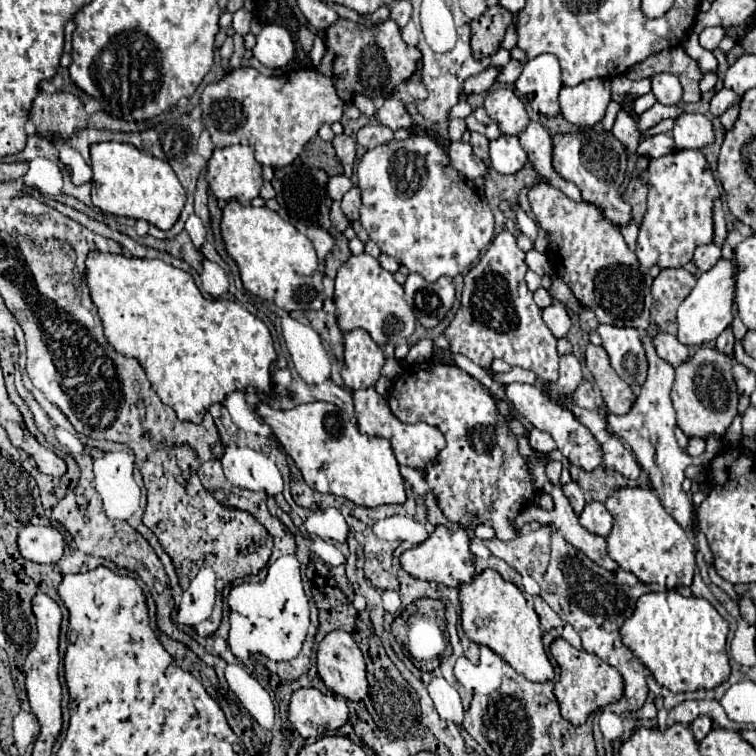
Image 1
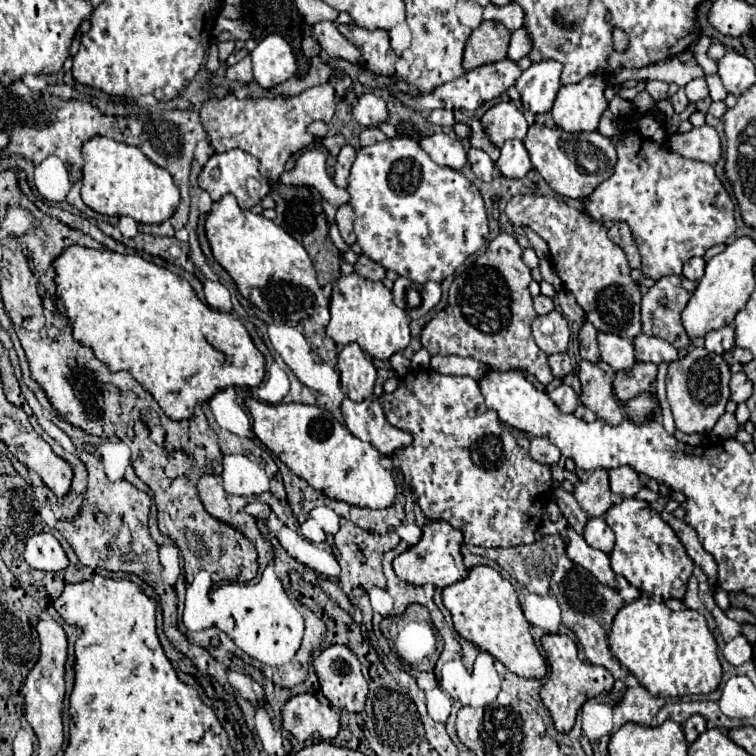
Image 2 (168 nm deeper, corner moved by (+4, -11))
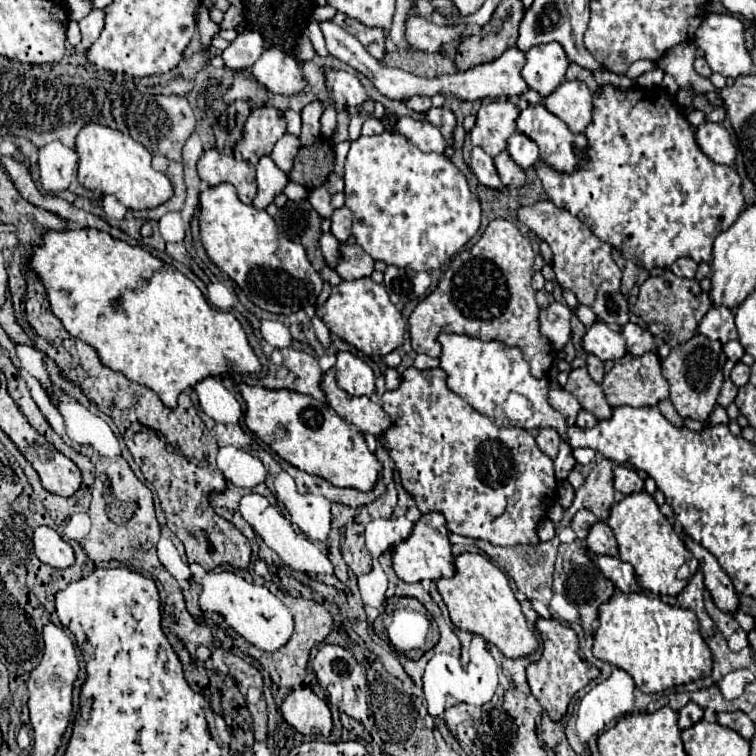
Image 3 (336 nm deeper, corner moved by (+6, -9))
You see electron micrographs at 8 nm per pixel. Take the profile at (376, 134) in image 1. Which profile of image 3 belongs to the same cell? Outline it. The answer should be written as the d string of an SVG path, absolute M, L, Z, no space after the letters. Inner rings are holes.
M368 118L366 122L364 122L364 126L362 126L362 134L364 136L372 136L372 134L382 134L384 132L384 126L382 126L382 122L378 120L378 118Z

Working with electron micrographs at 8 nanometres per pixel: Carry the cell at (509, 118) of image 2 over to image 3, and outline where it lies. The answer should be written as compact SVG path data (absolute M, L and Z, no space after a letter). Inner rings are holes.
M494 100L482 104L476 116L476 126L470 132L474 146L480 146L490 156L506 148L508 138L516 132L516 118L520 110L508 100Z

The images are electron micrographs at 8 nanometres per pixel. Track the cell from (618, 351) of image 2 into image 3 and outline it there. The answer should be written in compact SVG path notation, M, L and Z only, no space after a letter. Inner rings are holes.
M600 320L594 322L582 336L582 348L586 354L594 354L602 362L620 360L626 354L626 342L622 334Z

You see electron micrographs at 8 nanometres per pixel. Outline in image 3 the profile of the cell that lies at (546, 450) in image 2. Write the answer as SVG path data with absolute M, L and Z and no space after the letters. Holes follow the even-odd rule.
M542 428L540 434L536 436L536 442L538 442L538 446L540 446L540 450L544 454L548 454L550 458L556 458L560 436L558 436L558 432L554 428Z

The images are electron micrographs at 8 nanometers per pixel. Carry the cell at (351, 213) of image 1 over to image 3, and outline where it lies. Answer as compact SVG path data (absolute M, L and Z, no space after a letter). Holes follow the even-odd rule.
M342 206L334 210L332 214L332 230L330 230L340 242L346 242L348 236L352 234L352 210Z

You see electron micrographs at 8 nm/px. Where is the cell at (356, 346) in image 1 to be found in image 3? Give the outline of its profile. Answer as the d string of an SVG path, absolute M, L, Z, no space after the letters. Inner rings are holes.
M350 352L336 354L336 382L352 396L368 396L374 390L374 372L358 356Z

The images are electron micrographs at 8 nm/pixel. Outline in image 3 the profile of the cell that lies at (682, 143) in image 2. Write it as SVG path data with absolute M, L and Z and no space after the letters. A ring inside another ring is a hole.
M708 122L698 128L698 144L706 156L710 156L716 164L732 166L736 160L736 148L732 144L730 132L716 122Z

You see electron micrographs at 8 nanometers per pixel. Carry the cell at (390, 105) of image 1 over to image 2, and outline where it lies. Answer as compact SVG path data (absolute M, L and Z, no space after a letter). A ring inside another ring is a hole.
M368 92L360 96L360 102L354 106L354 118L362 124L362 126L380 126L384 122L388 122L388 106L384 102L384 98Z

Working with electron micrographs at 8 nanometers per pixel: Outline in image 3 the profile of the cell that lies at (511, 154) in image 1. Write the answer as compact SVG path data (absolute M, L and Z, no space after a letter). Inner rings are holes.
M516 132L508 140L508 152L514 158L514 162L522 168L530 168L538 160L538 144L534 140L526 138L526 134L520 134L520 132Z

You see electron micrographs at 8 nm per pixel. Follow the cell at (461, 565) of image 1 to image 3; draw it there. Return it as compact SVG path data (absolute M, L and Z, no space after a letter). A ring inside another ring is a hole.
M428 512L428 514L422 514L420 520L414 524L412 534L396 546L392 554L392 564L398 578L402 578L404 582L448 578L454 574L454 558L452 558L450 548L452 546L448 540L448 528L446 528L444 516L438 512Z

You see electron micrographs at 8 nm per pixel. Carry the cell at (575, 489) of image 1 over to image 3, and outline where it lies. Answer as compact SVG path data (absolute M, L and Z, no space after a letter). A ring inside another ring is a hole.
M580 510L580 512L574 516L574 520L572 520L572 530L576 532L578 538L584 540L584 538L588 536L590 528L592 528L596 522L598 522L598 518L596 518L590 510Z

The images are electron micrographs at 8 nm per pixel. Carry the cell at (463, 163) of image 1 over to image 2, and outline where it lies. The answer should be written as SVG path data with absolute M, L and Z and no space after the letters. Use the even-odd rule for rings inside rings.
M432 134L428 138L420 140L420 146L428 152L428 156L444 166L444 168L452 168L452 170L462 170L464 164L468 162L466 158L466 150L462 148L458 138L450 138L448 134Z

